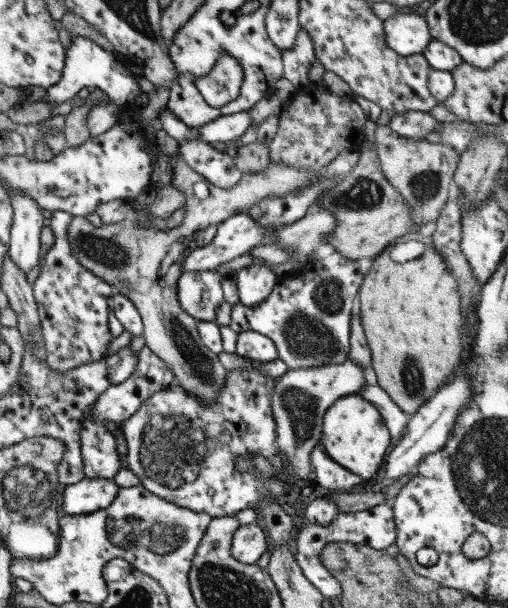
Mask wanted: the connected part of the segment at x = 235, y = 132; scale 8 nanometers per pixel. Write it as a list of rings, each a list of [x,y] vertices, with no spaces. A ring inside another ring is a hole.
[[[240,111],[218,116],[213,121],[198,127],[195,133],[197,133],[199,140],[207,144],[215,141],[224,143],[240,138],[251,123],[252,119],[249,113]]]

